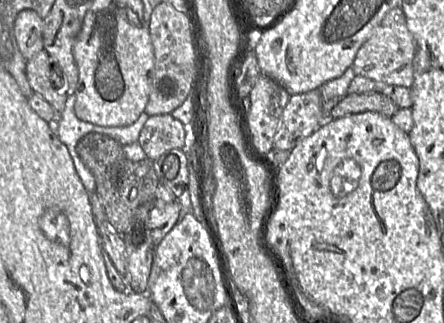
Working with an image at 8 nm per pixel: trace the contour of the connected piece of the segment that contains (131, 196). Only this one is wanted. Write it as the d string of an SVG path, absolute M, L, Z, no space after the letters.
M89 133L77 145L77 152L92 172L96 181L96 193L100 198L109 223L119 234L124 234L135 214L136 209L145 202L153 202L159 185L153 161L146 158L132 161L125 158L123 146L113 138Z

